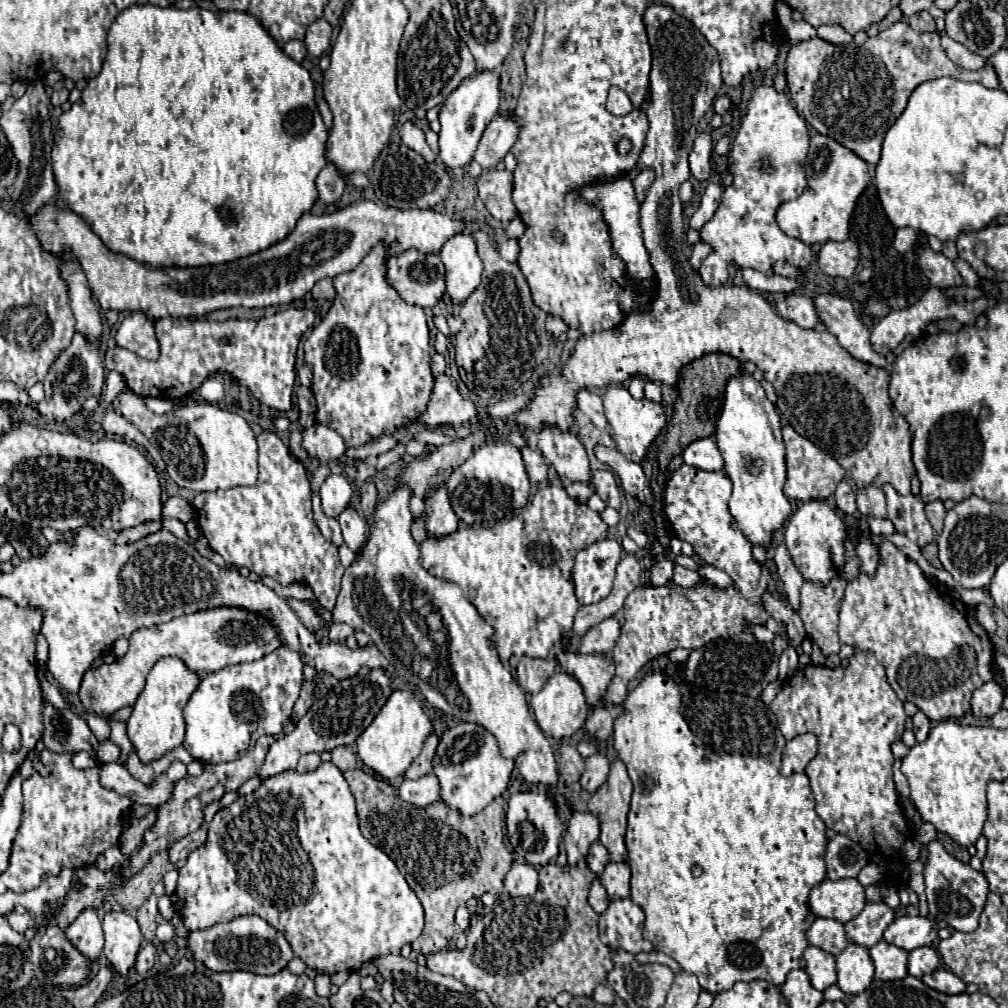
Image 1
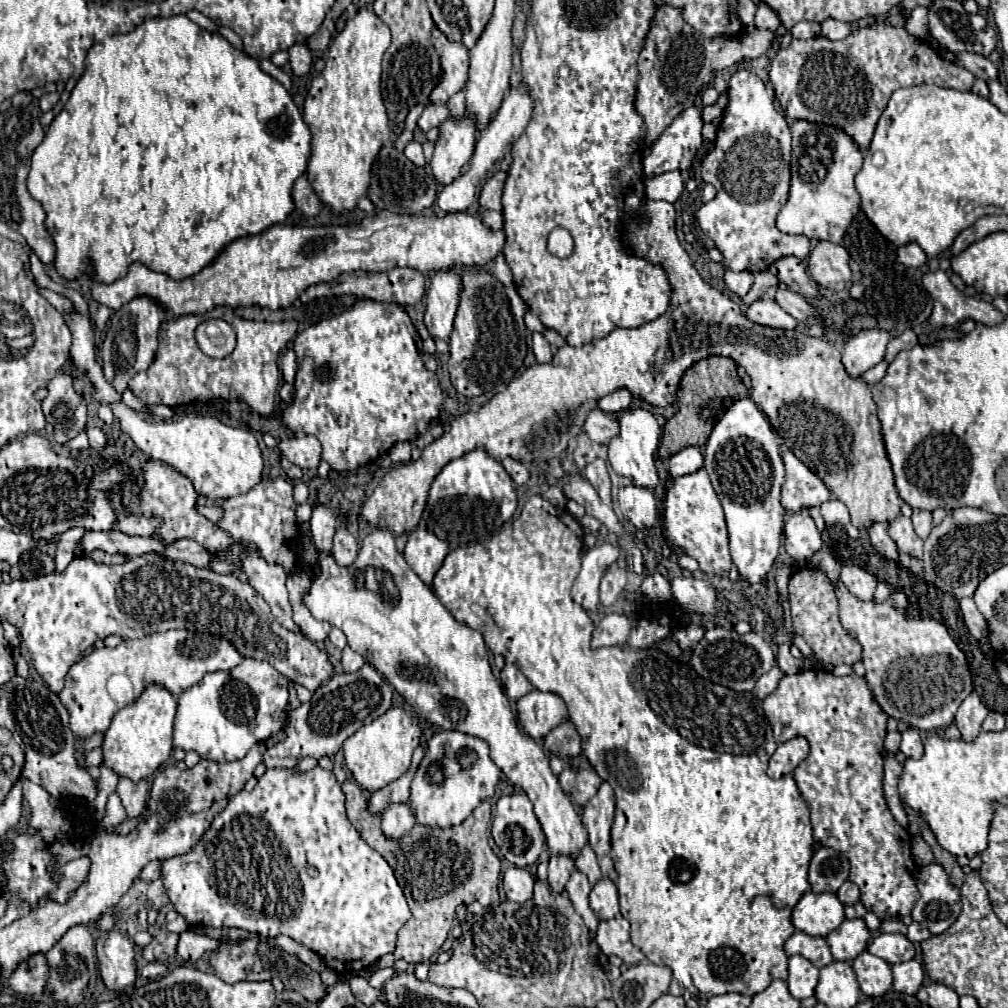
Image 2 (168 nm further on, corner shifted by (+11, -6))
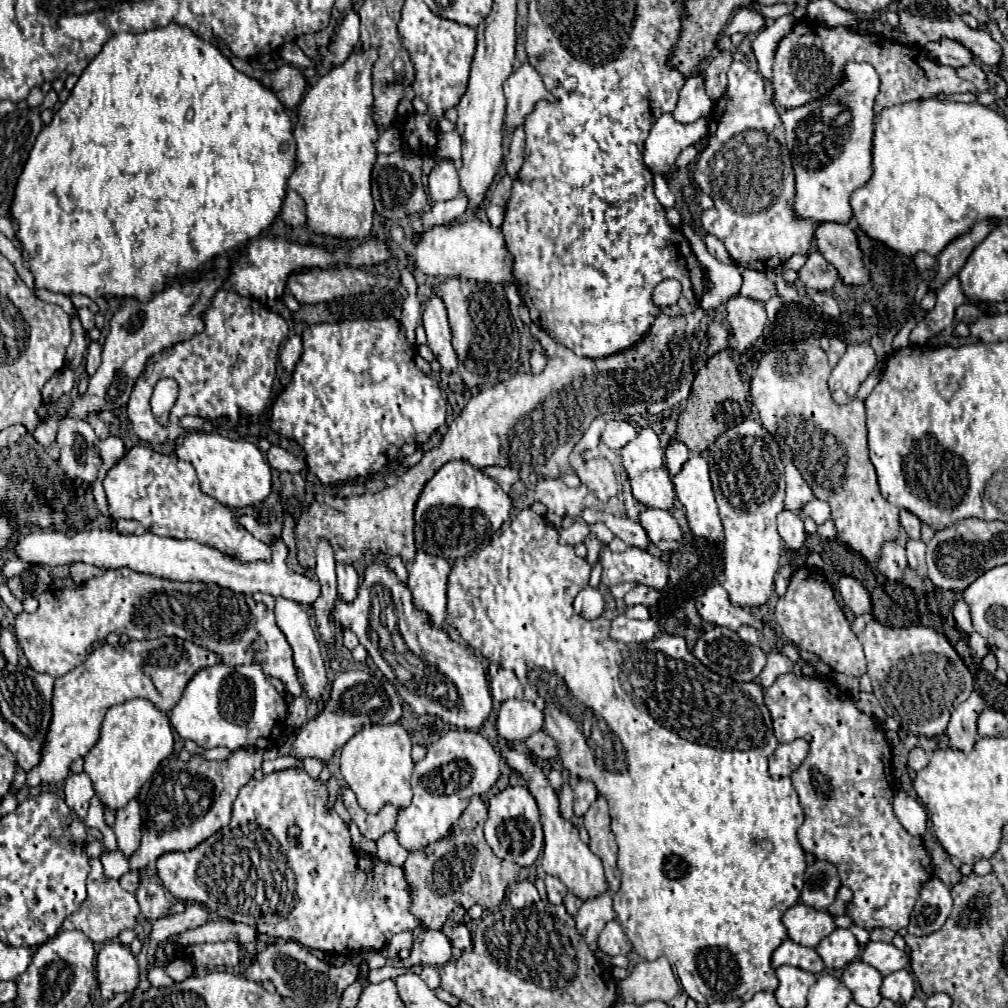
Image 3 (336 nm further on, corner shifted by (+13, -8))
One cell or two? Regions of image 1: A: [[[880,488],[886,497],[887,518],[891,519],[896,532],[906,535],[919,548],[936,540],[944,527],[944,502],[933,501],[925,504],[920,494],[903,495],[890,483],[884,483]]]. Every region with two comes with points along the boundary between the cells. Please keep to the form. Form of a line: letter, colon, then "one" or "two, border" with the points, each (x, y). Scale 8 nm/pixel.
A: two, border (925, 504), (924, 512), (926, 519), (936, 535)

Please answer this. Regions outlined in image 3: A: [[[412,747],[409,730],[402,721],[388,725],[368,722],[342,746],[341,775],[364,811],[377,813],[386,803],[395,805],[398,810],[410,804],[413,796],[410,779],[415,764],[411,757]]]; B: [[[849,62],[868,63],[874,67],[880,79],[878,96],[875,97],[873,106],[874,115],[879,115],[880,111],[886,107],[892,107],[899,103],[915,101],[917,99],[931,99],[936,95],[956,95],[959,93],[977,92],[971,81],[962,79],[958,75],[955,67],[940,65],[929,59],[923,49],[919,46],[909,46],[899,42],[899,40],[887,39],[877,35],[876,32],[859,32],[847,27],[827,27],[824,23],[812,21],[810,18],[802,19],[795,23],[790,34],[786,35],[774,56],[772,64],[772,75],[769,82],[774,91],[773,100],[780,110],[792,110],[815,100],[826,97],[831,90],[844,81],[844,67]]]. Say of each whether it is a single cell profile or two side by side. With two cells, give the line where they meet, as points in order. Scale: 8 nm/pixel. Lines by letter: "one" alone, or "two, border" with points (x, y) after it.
A: one
B: one

